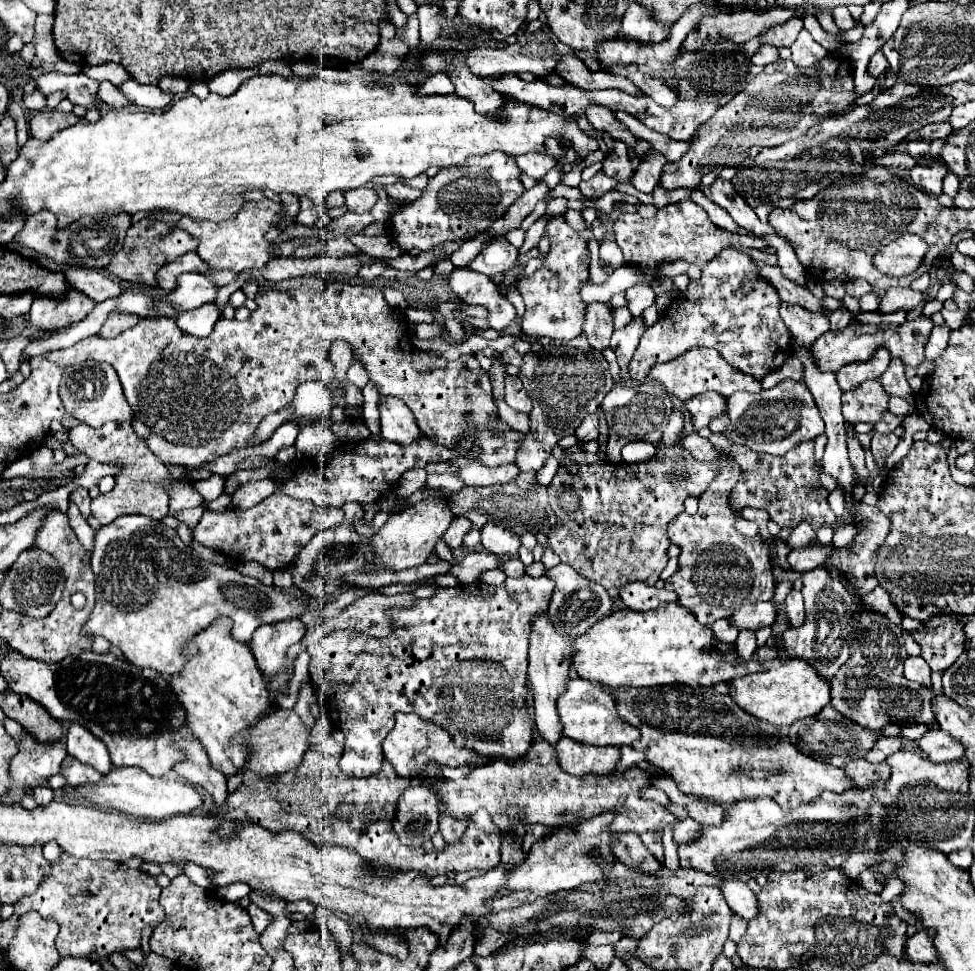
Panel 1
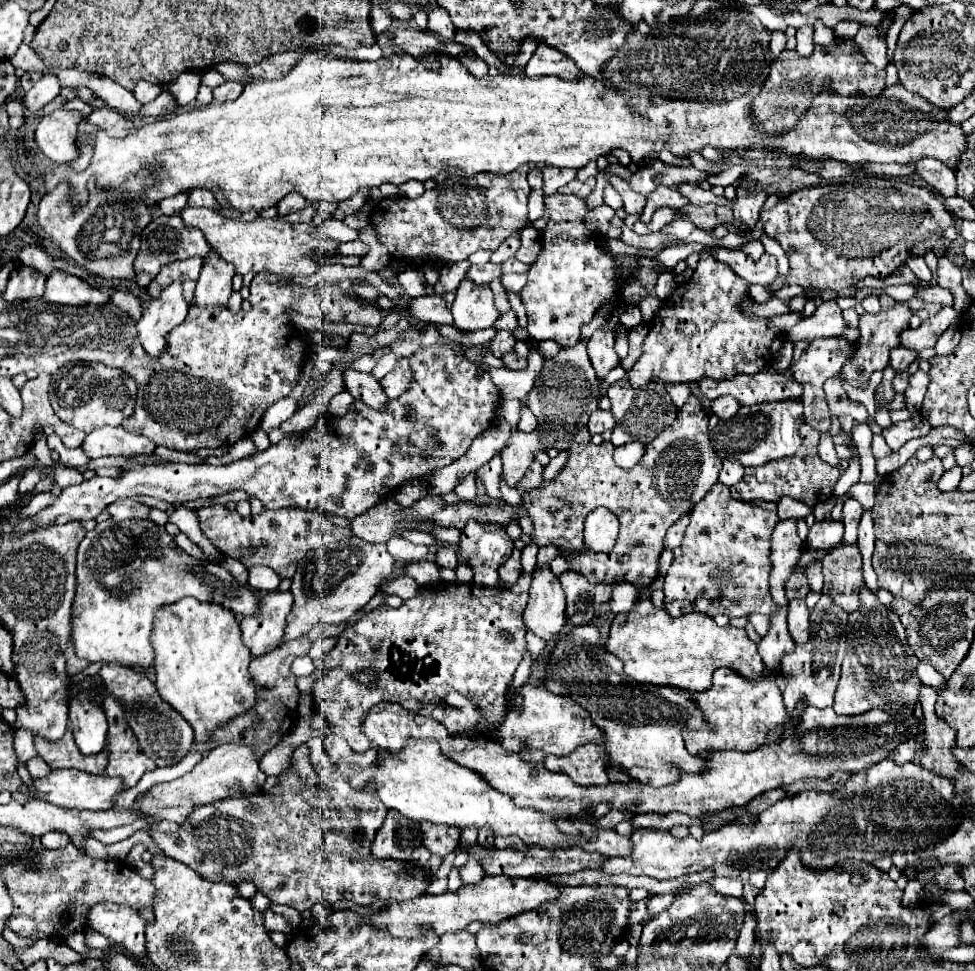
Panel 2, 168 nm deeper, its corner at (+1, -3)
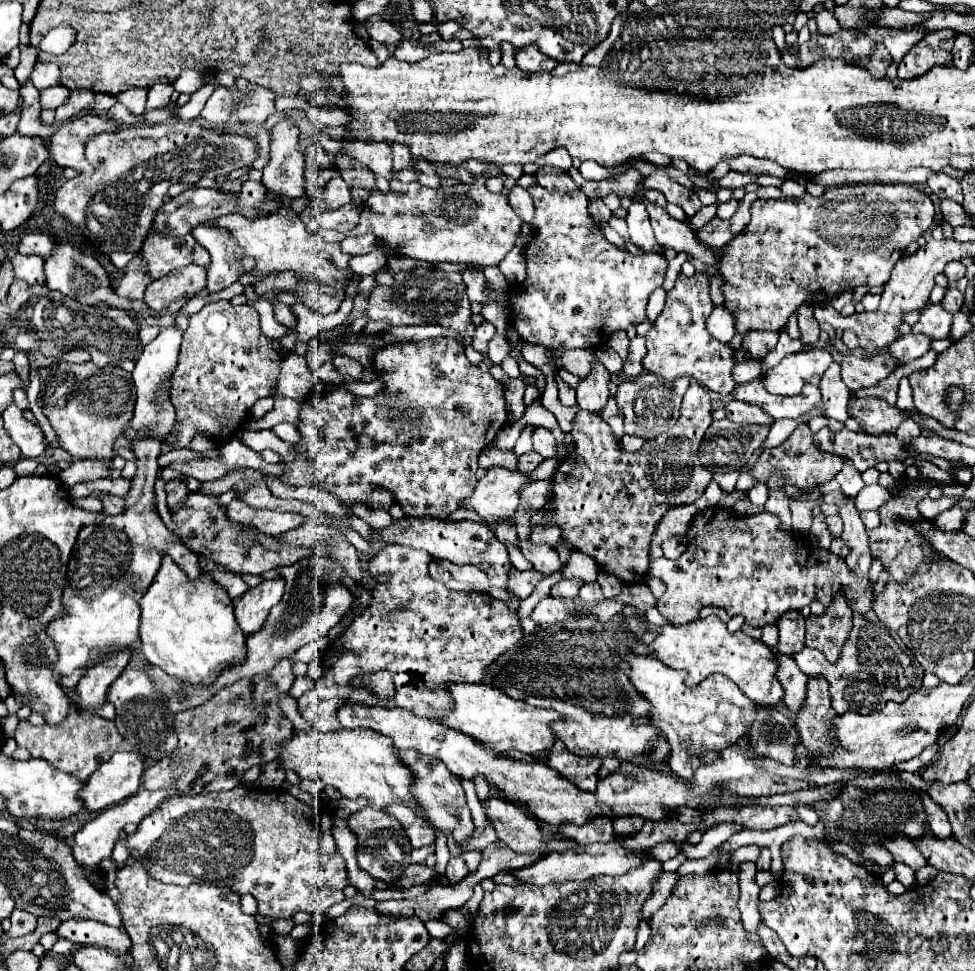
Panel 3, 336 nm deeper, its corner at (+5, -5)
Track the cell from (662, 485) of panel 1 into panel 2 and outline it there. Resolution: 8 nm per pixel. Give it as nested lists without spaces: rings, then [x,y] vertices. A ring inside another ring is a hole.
[[[690,396],[680,408],[668,430],[646,444],[642,462],[630,470],[620,468],[612,458],[612,442],[594,444],[588,426],[582,426],[570,446],[570,458],[560,474],[540,488],[522,496],[522,502],[532,518],[532,542],[538,546],[554,542],[558,548],[576,550],[572,554],[572,570],[586,576],[592,584],[614,584],[626,580],[638,588],[646,588],[658,576],[658,558],[664,548],[666,530],[706,496],[718,482],[722,468],[720,458],[710,448],[708,440],[708,410],[698,396]],[[656,480],[656,486],[654,486]],[[604,506],[616,514],[620,534],[614,550],[596,554],[584,550],[584,518],[594,508]]]

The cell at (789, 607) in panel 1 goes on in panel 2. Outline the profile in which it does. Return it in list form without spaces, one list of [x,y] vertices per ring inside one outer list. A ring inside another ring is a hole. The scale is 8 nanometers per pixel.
[[[792,600],[788,604],[788,632],[796,644],[804,644],[810,638],[810,612],[804,600]]]

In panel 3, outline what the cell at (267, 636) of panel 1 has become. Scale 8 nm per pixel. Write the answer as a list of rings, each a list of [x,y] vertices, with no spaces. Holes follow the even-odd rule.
[[[264,580],[260,586],[250,588],[234,606],[236,622],[246,636],[256,634],[266,624],[270,608],[282,600],[284,580]]]

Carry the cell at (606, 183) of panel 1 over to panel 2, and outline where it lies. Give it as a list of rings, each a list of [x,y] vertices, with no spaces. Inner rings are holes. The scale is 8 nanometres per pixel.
[[[572,180],[568,186],[560,188],[558,192],[562,192],[562,194],[574,194],[574,196],[578,196],[578,198],[588,198],[588,180],[586,180],[586,182]]]

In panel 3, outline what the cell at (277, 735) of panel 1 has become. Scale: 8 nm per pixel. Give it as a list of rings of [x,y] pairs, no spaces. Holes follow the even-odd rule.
[[[170,786],[168,790],[146,790],[146,788],[140,788],[134,796],[130,796],[130,798],[126,798],[124,802],[120,802],[120,804],[116,804],[116,806],[110,806],[110,808],[106,808],[106,810],[102,810],[100,814],[96,814],[92,820],[88,820],[86,824],[84,824],[84,828],[74,836],[74,858],[76,858],[76,862],[80,864],[80,866],[98,866],[98,862],[102,860],[102,858],[108,858],[110,854],[112,854],[112,848],[114,848],[114,844],[116,844],[116,840],[118,840],[118,836],[122,834],[122,830],[124,830],[124,826],[126,824],[140,824],[142,822],[142,818],[146,818],[160,802],[162,802],[162,798],[166,798],[166,796],[172,796],[172,794],[176,794],[176,792],[180,792],[176,786]]]

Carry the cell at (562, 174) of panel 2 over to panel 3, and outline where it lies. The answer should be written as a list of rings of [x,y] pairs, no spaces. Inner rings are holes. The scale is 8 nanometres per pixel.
[[[558,148],[558,150],[552,150],[550,154],[546,154],[542,160],[542,164],[546,166],[558,166],[558,170],[562,172],[568,172],[572,168],[572,160],[570,160],[570,154],[566,154],[566,150]]]

